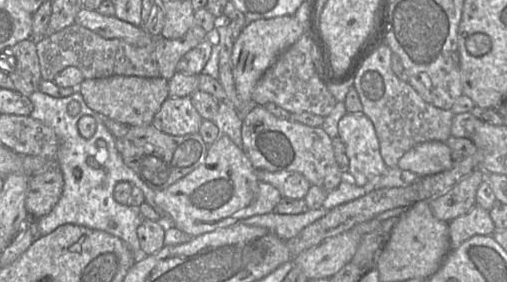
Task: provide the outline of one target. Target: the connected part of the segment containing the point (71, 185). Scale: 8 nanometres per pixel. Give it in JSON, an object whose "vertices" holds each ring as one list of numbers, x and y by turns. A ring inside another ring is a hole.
{"vertices":[[35,91,29,96,33,109,29,115,53,129,59,139,56,162,63,174,64,186,57,204,45,216,36,220,36,234,38,237,47,235,64,224,75,224,90,229,101,230,121,239,136,259,142,255,137,236,137,228,144,221,138,208,119,204,113,196,114,187,118,182,128,182,138,187,145,202,151,206,166,225,164,245,178,245,191,240,191,236,173,226,172,221,156,205,156,192,149,188,138,175,123,162,116,148,116,138,103,123,103,115,87,106,79,91,63,98,56,98,41,91],[71,102,80,104,80,112,71,116,68,105],[82,116,92,116,96,121,96,130,89,139,83,138,77,127]]}

